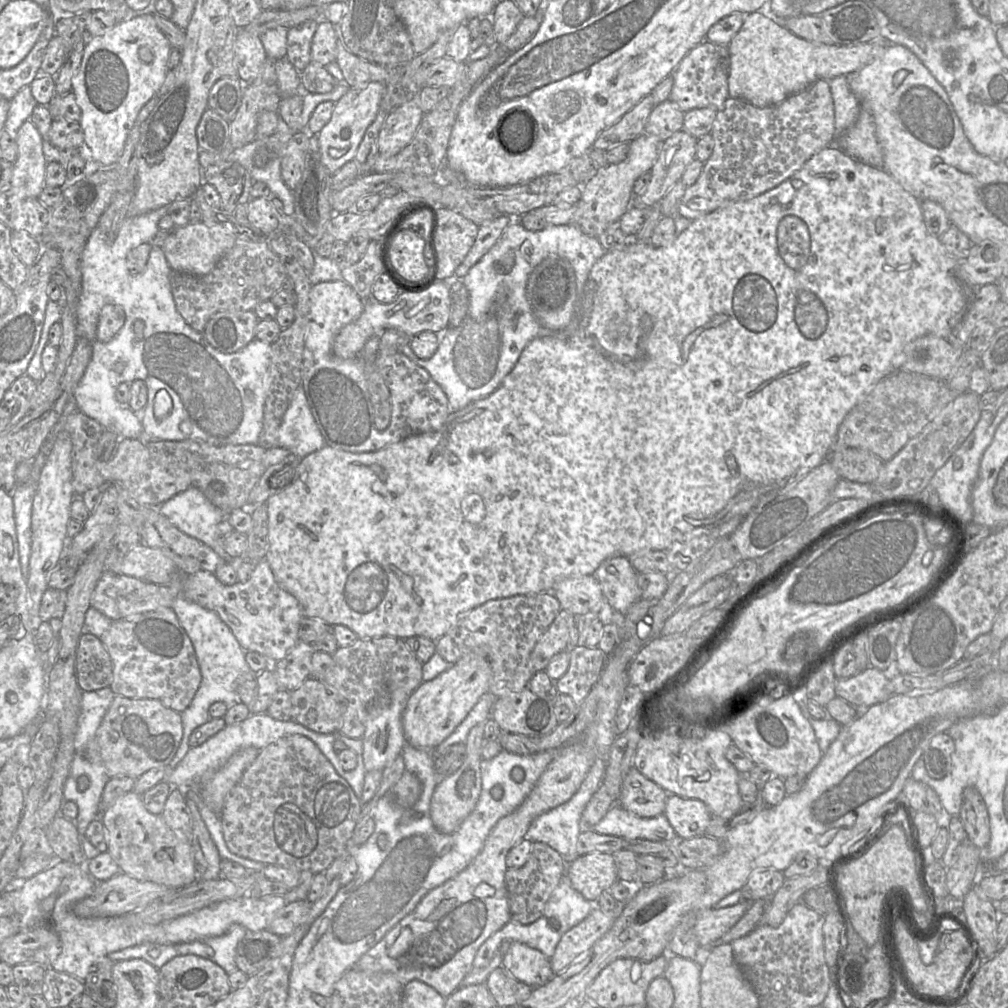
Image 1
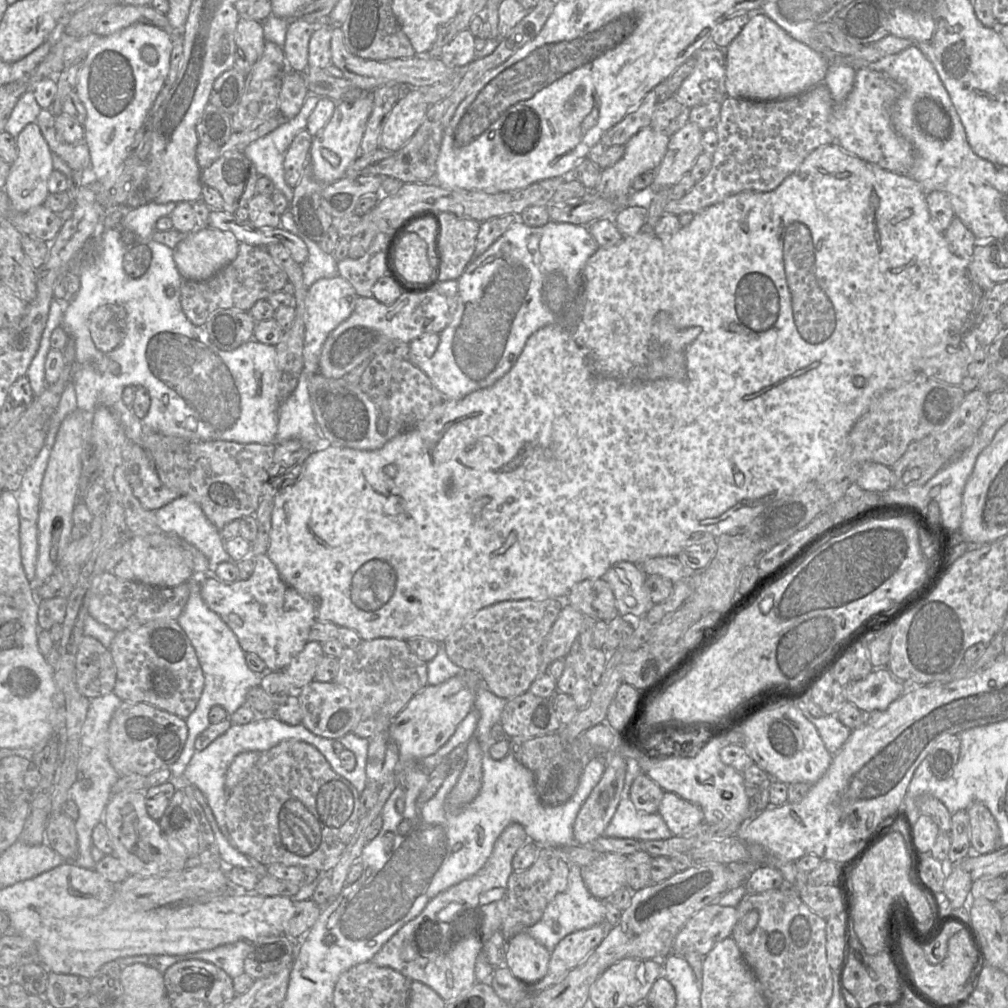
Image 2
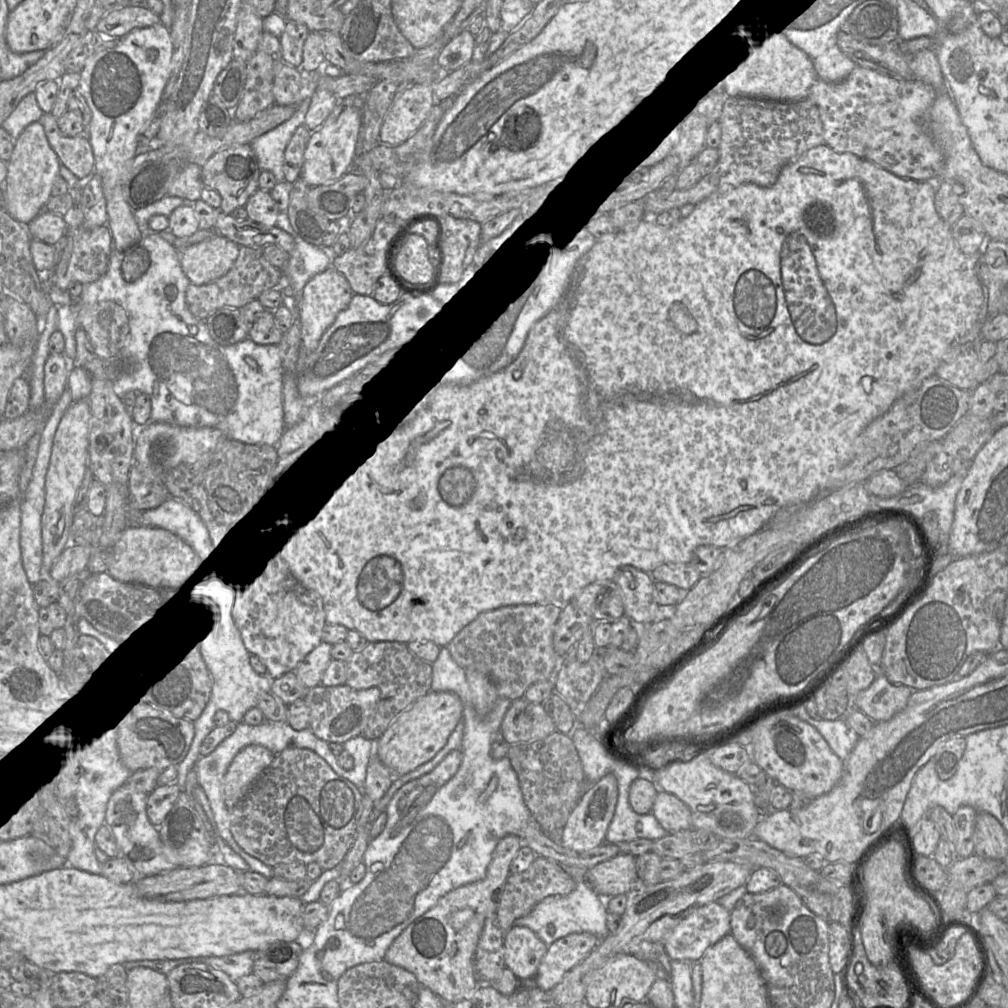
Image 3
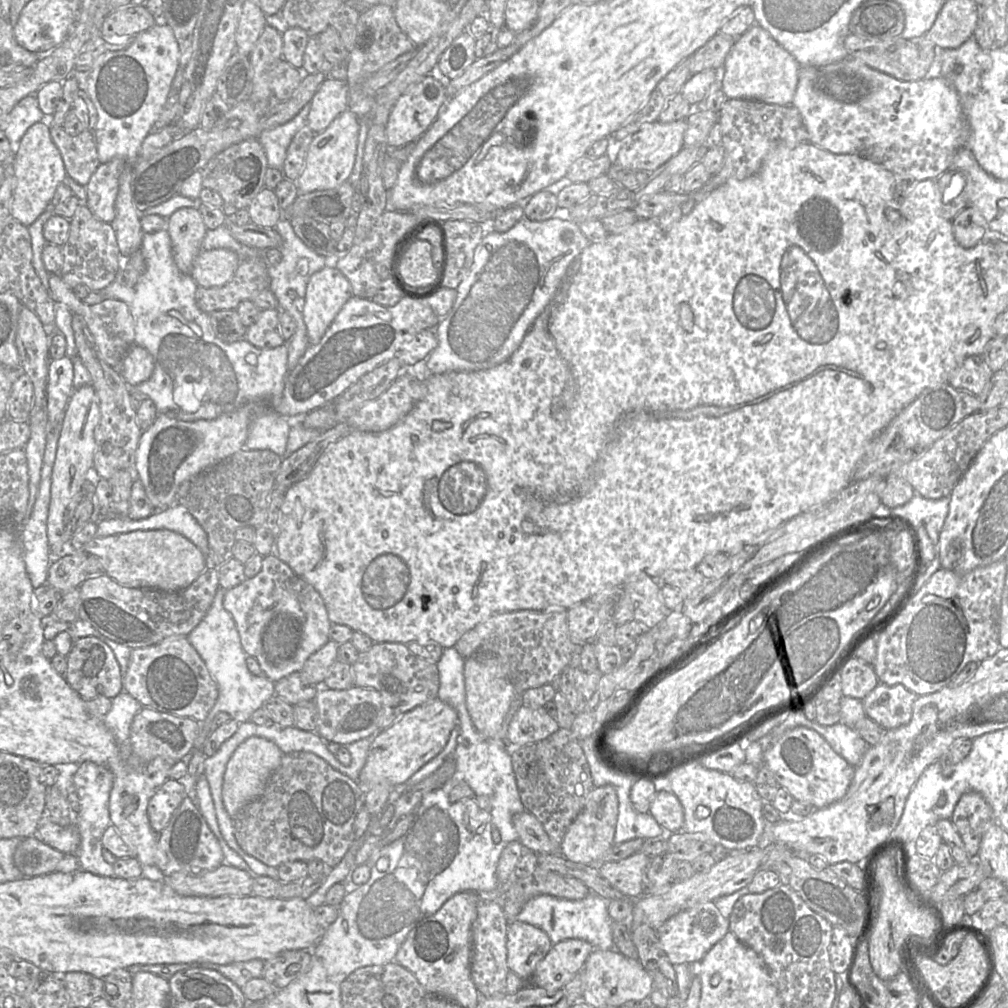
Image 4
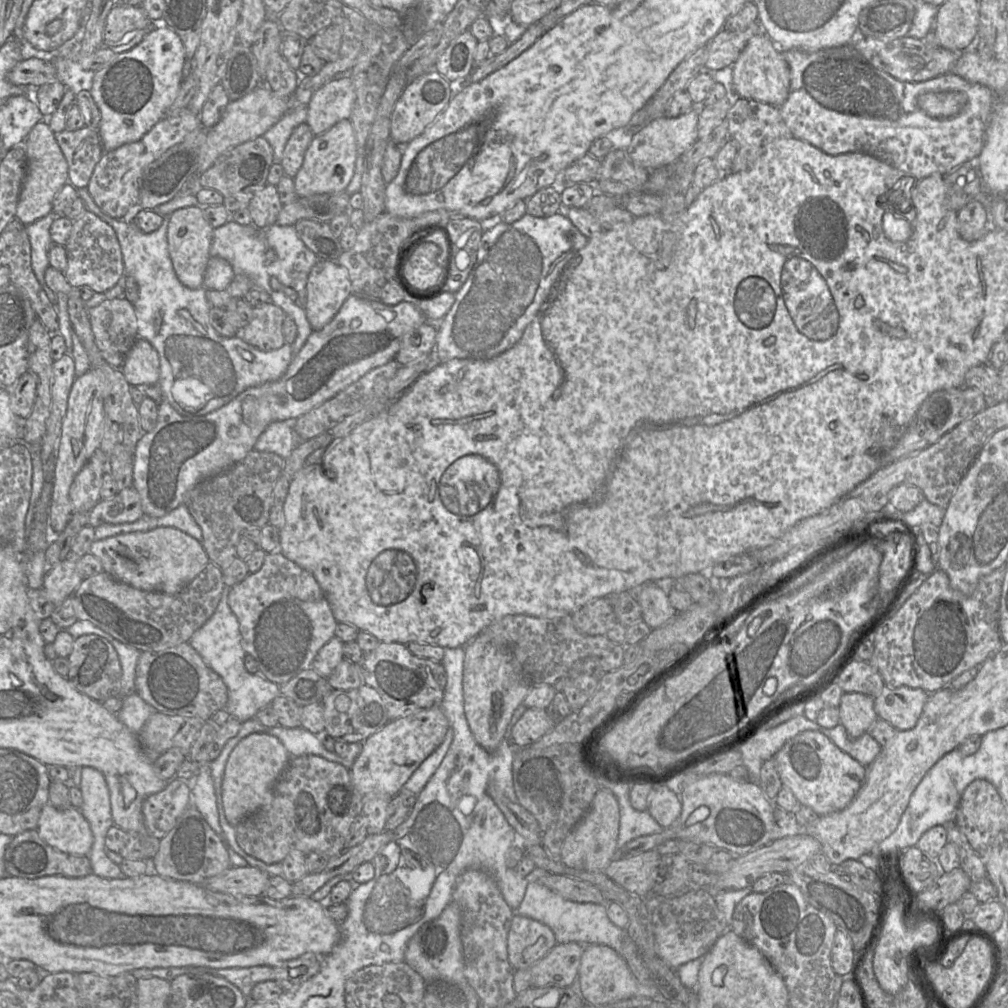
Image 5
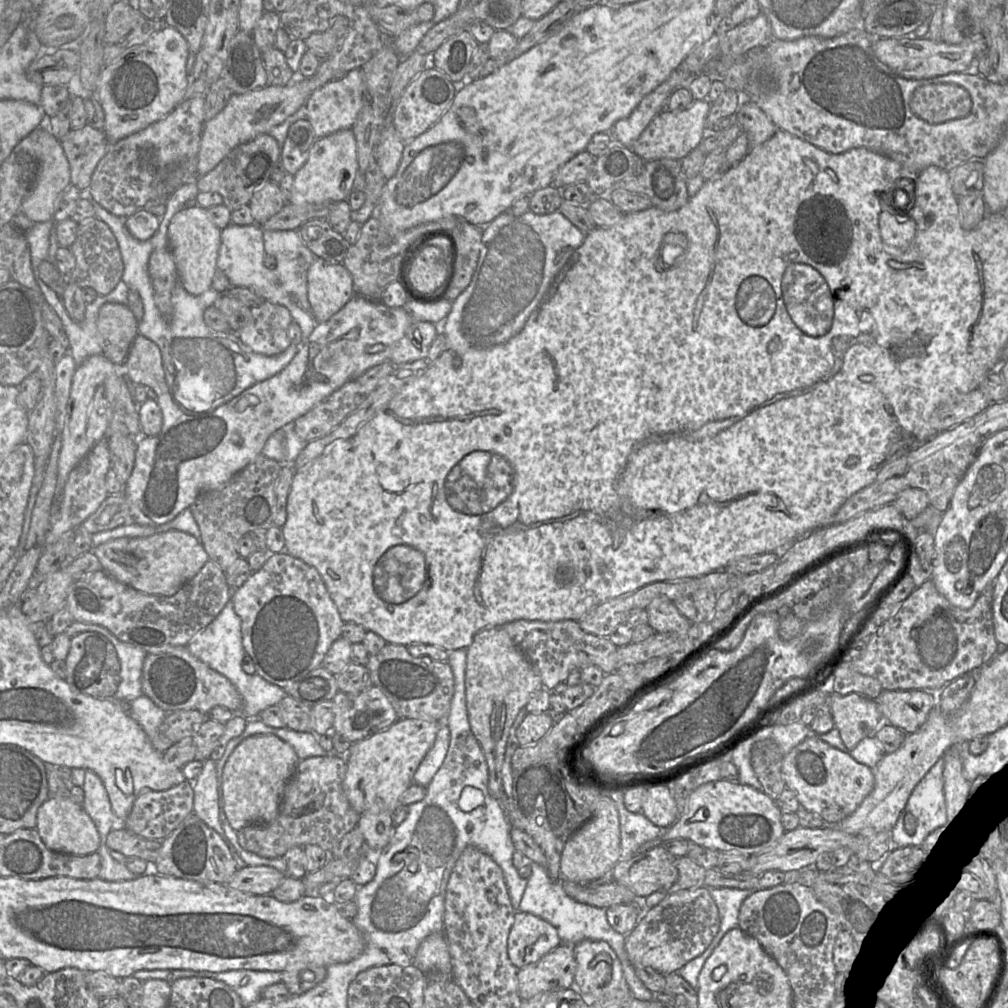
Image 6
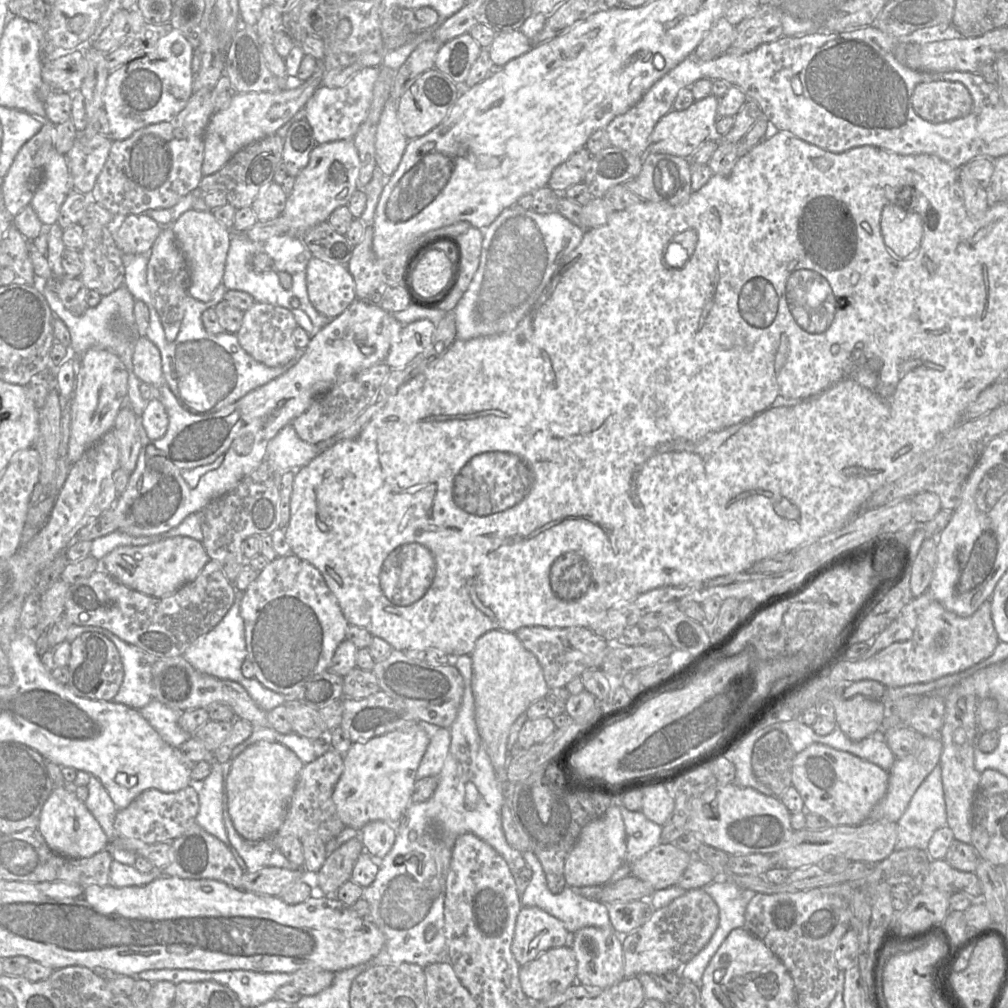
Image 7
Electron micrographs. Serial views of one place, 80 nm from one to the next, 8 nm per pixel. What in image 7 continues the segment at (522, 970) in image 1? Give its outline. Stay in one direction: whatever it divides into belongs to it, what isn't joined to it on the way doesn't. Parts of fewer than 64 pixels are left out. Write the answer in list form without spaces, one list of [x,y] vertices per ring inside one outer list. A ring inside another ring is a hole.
[[[522,906],[516,919],[511,951],[517,963],[524,966],[550,949],[569,945],[571,935],[563,922],[544,910]]]

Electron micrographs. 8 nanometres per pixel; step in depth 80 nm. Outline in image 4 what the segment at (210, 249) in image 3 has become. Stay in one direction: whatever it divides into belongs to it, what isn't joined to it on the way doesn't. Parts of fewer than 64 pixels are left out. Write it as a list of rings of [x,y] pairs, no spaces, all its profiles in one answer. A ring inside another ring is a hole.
[[[202,250],[193,262],[190,276],[199,287],[219,287],[232,279],[239,264],[238,255],[232,250]]]

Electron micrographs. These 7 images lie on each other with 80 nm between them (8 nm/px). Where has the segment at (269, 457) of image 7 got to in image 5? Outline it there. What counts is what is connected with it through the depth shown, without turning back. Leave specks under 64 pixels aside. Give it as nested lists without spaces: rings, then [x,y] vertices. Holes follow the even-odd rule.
[[[285,421],[270,423],[258,437],[253,450],[275,453],[284,460],[287,459],[294,447],[301,440]]]

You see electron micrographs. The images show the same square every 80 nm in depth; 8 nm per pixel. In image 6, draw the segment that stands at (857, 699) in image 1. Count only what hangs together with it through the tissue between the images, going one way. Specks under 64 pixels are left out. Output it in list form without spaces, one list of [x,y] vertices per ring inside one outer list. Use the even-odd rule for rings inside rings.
[[[884,690],[875,699],[886,722],[906,734],[915,733],[926,722],[930,711],[938,705],[937,694],[924,690]]]

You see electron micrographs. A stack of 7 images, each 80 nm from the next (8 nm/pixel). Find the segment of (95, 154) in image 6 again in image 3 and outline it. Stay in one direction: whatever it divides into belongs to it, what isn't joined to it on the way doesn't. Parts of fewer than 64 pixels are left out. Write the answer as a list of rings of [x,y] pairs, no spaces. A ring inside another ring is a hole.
[[[44,113],[39,122],[60,164],[69,169],[78,179],[83,179],[91,172],[95,172],[94,155],[86,134],[65,136],[58,127],[57,119],[51,113]]]

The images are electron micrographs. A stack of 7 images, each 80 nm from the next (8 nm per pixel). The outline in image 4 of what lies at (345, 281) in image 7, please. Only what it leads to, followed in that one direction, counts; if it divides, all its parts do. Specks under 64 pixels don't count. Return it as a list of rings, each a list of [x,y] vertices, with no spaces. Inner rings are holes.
[[[331,265],[311,275],[304,297],[303,320],[310,344],[317,344],[343,307],[353,296],[343,273]]]

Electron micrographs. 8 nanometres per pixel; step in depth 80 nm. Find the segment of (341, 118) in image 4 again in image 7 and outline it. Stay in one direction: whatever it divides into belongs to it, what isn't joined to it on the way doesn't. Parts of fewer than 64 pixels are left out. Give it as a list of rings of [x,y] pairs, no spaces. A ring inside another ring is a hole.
[[[353,139],[317,144],[310,153],[308,165],[296,176],[294,187],[287,196],[282,216],[288,220],[288,235],[302,237],[313,226],[327,221],[330,214],[341,206],[347,206],[359,188],[360,159]]]

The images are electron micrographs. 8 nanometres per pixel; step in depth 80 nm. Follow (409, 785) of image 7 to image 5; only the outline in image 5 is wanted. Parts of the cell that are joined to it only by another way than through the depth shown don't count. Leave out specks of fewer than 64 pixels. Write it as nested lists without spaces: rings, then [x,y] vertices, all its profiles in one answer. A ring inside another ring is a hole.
[[[441,707],[418,710],[389,721],[384,727],[363,741],[361,753],[349,769],[352,785],[362,796],[383,794],[389,798],[394,797],[420,764],[443,742],[448,727],[448,720]]]

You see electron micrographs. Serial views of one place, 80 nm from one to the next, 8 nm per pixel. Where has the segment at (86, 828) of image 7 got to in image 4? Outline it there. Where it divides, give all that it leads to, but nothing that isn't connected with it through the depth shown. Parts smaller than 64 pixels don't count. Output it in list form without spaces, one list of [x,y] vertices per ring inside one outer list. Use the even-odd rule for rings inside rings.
[[[44,815],[39,822],[37,836],[48,846],[66,854],[74,854],[81,838],[75,824],[60,826]]]

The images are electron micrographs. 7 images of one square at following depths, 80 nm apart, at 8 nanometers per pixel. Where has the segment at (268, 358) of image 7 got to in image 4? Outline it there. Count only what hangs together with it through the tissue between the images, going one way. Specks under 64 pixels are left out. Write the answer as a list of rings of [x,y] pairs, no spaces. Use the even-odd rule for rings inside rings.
[[[263,309],[256,321],[247,327],[245,339],[260,349],[275,348],[285,341],[281,334],[279,309]]]

